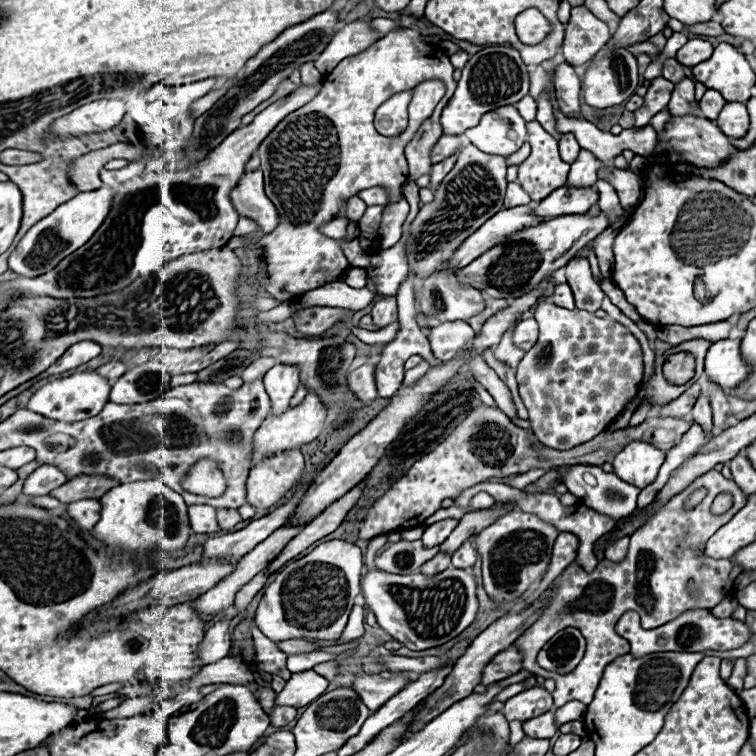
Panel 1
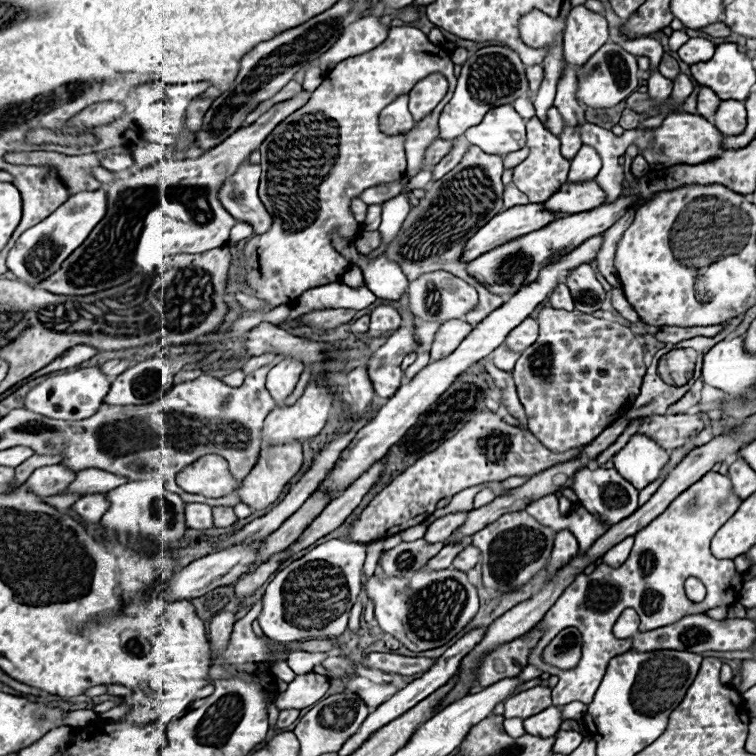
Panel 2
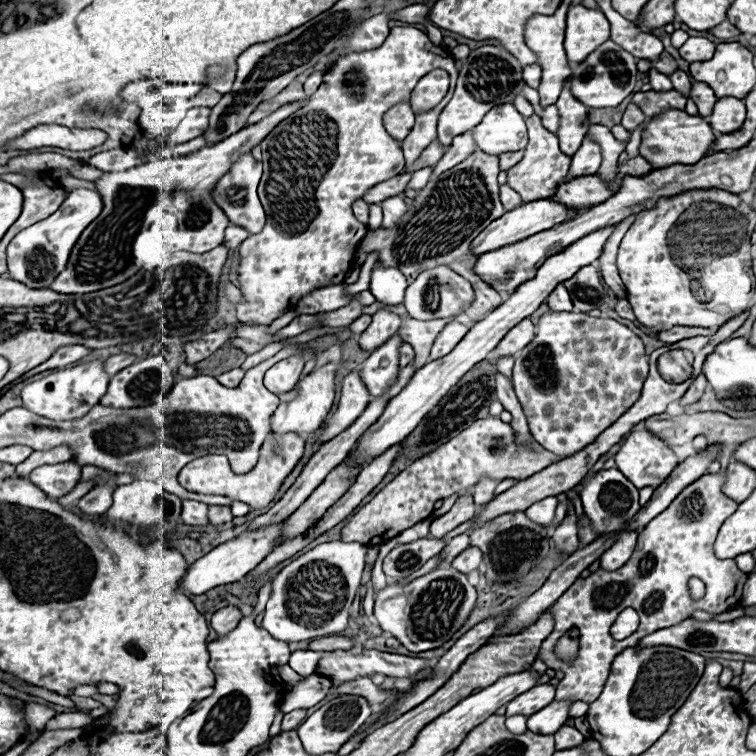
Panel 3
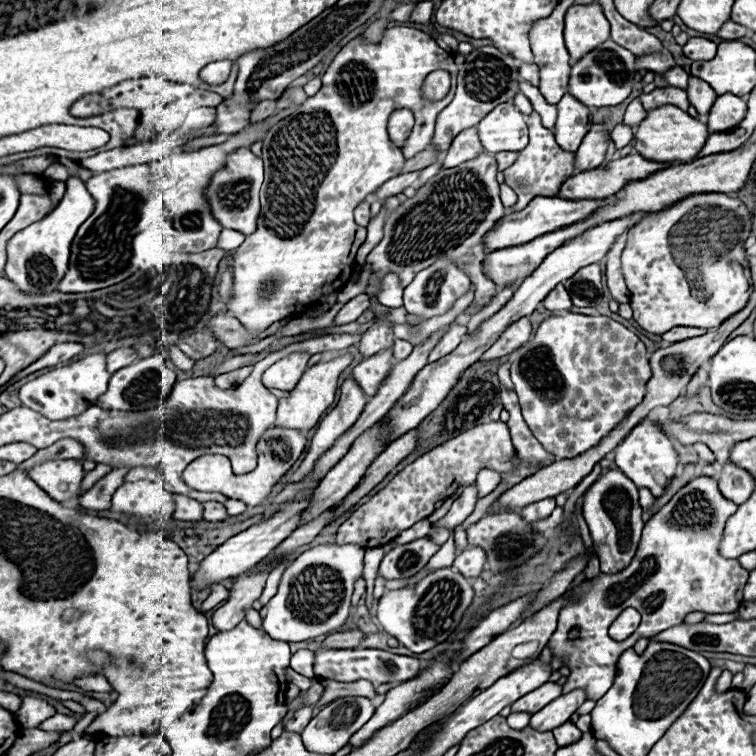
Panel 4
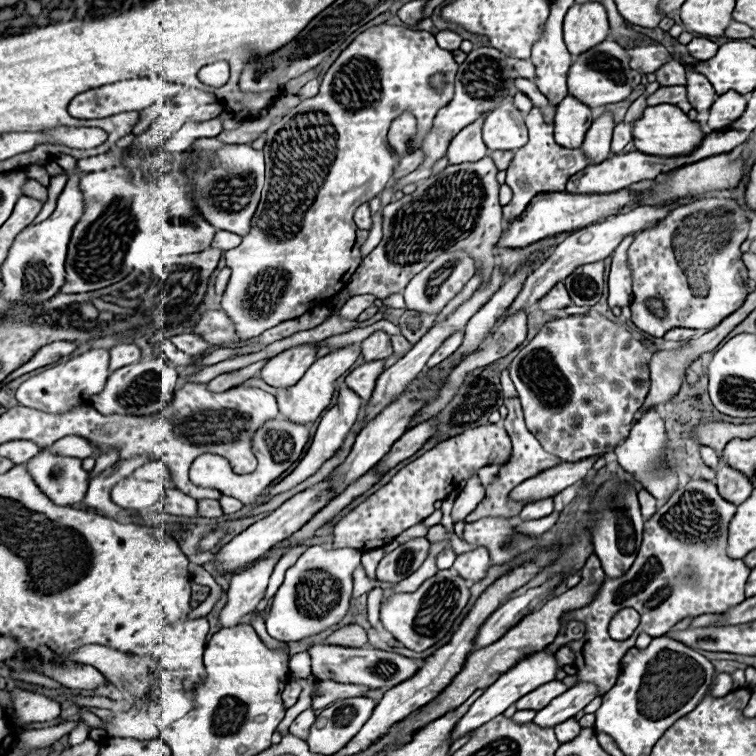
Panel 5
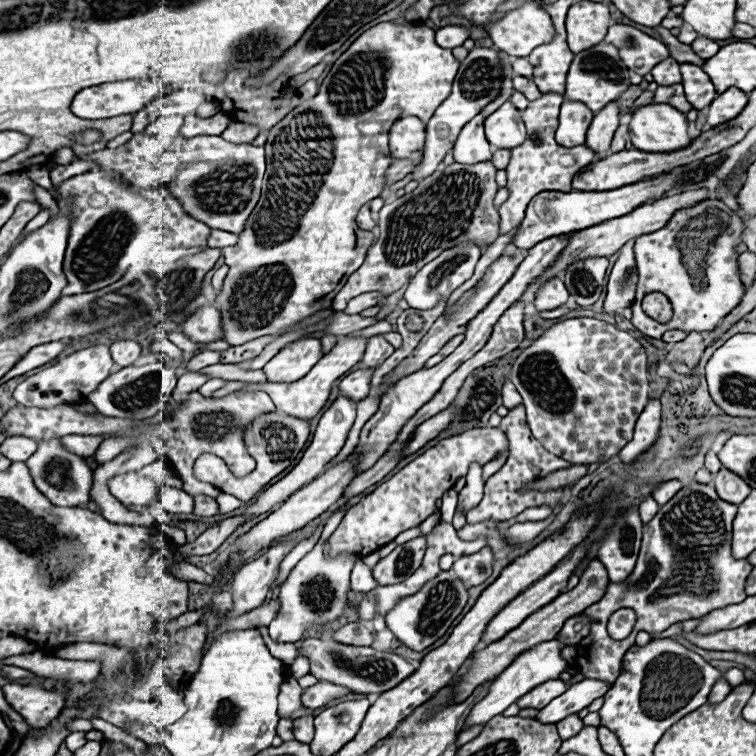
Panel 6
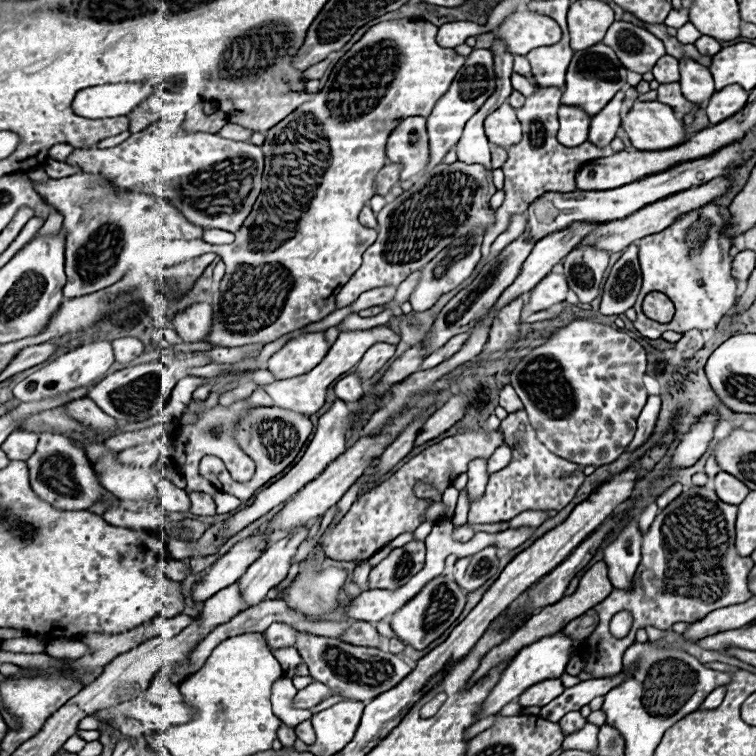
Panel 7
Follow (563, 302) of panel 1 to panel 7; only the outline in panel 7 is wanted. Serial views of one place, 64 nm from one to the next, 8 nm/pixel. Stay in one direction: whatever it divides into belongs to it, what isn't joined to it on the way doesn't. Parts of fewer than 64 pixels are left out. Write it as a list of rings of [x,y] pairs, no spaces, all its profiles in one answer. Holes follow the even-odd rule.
[[[550,272],[534,286],[530,300],[528,300],[528,310],[540,312],[544,308],[550,308],[552,304],[564,302],[566,292],[568,292],[566,278],[560,272]]]

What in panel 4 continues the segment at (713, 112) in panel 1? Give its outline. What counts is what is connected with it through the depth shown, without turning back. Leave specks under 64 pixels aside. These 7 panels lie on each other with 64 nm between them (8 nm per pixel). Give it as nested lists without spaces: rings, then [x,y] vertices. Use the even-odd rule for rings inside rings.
[[[690,76],[686,92],[688,92],[690,104],[698,110],[698,114],[708,114],[710,106],[714,104],[714,98],[718,98],[706,82],[702,82],[700,78],[694,78],[694,76]]]

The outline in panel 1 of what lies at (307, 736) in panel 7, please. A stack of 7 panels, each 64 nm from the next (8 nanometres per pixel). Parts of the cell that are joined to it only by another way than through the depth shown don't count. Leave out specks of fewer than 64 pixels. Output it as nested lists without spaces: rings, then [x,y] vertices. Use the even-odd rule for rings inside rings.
[[[274,706],[274,712],[270,716],[272,726],[286,726],[296,718],[296,708],[292,706]]]

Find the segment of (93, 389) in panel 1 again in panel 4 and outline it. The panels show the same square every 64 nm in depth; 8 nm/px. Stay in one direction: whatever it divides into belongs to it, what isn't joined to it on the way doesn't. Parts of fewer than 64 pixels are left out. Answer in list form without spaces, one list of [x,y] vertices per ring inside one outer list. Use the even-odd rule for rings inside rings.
[[[90,354],[84,356],[76,362],[70,362],[66,366],[58,366],[42,376],[38,376],[36,380],[26,382],[18,396],[22,400],[24,406],[44,414],[50,420],[62,420],[62,418],[70,418],[74,414],[80,414],[82,410],[90,408],[94,404],[94,398],[98,398],[100,394],[106,392],[110,374],[106,372],[106,354]]]

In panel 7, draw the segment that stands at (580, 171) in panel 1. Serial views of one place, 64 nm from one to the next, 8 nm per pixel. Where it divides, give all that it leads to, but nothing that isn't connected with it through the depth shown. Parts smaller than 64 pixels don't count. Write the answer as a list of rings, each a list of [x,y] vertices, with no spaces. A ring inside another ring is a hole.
[[[620,90],[594,118],[590,124],[590,136],[588,140],[594,142],[596,146],[604,148],[614,140],[616,130],[620,128],[620,106],[624,100],[624,90]]]

